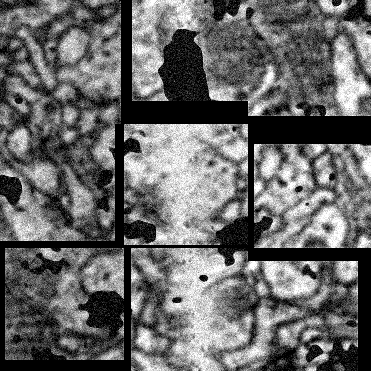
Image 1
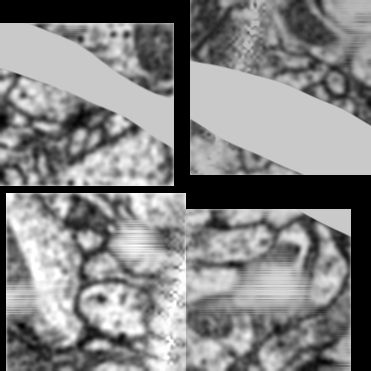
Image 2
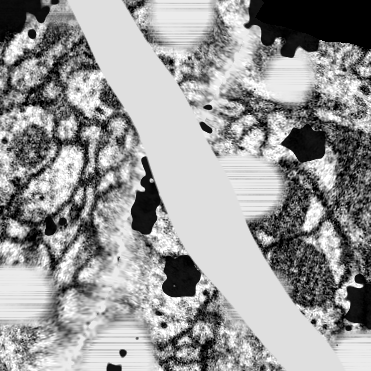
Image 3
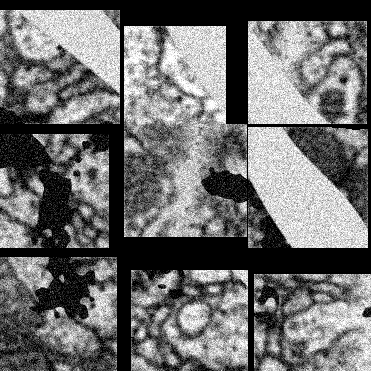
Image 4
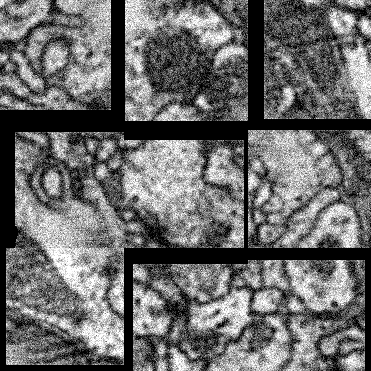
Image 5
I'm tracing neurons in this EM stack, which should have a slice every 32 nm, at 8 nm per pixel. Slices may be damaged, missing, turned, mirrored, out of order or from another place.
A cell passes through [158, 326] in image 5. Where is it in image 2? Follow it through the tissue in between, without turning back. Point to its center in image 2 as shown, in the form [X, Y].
[116, 308]

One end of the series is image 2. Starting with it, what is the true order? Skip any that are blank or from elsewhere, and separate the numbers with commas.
2, 3, 4, 1, 5

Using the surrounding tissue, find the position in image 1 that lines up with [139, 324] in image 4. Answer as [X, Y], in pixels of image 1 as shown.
[20, 44]

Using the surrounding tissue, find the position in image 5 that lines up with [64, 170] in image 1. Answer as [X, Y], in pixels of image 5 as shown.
[100, 204]

